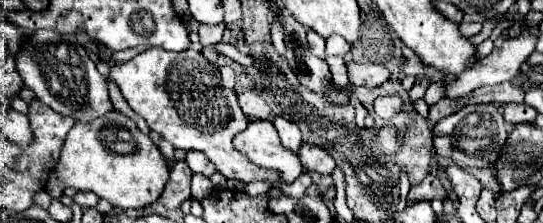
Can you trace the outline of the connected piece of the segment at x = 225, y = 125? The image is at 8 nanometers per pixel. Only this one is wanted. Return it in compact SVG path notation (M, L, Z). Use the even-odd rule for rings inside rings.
M151 47L125 63L113 65L109 81L121 89L129 107L147 121L151 131L169 141L175 149L203 151L227 179L237 179L245 185L253 181L283 185L277 171L265 171L265 167L249 163L249 159L233 147L231 139L243 131L249 121L237 103L237 93L223 87L217 67L213 67L199 51L187 49L171 53Z

